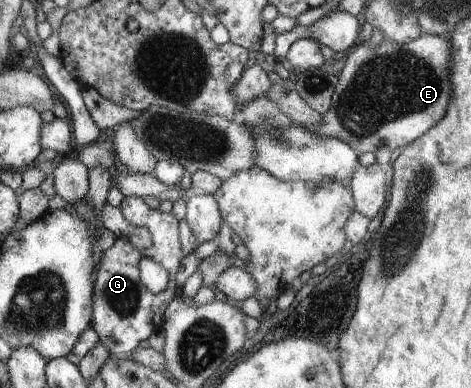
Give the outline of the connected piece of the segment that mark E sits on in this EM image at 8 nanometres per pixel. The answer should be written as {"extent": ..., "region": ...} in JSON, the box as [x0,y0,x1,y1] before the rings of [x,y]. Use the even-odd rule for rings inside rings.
{"extent":[306,33,453,155],"region":[[[422,33],[415,41],[403,43],[403,45],[399,45],[399,43],[389,41],[389,39],[385,38],[383,38],[383,41],[381,41],[379,45],[375,45],[375,47],[373,47],[373,45],[367,45],[366,41],[358,43],[348,54],[345,67],[343,67],[342,73],[338,77],[338,84],[332,95],[331,109],[327,111],[327,113],[322,114],[323,119],[321,119],[321,125],[306,128],[309,129],[309,131],[319,133],[319,135],[327,135],[327,137],[343,140],[345,143],[350,144],[359,155],[363,153],[375,154],[379,147],[388,147],[391,151],[409,147],[415,139],[419,139],[421,135],[425,135],[435,123],[445,117],[445,113],[447,113],[447,109],[449,109],[449,103],[451,103],[451,97],[453,97],[453,87],[451,87],[451,81],[449,81],[449,73],[451,73],[450,41],[436,35]]]}

